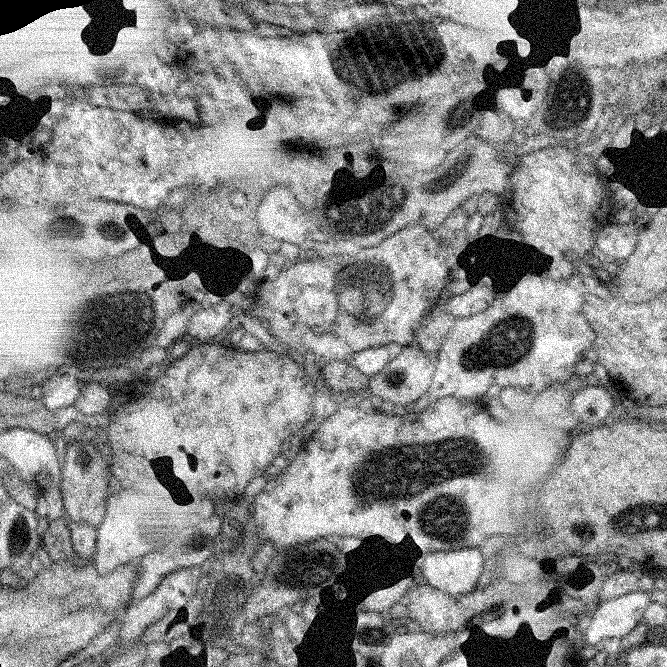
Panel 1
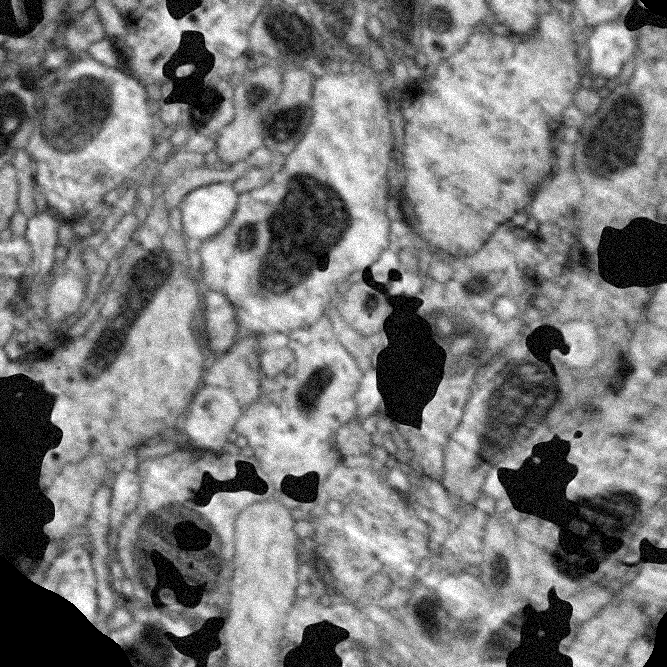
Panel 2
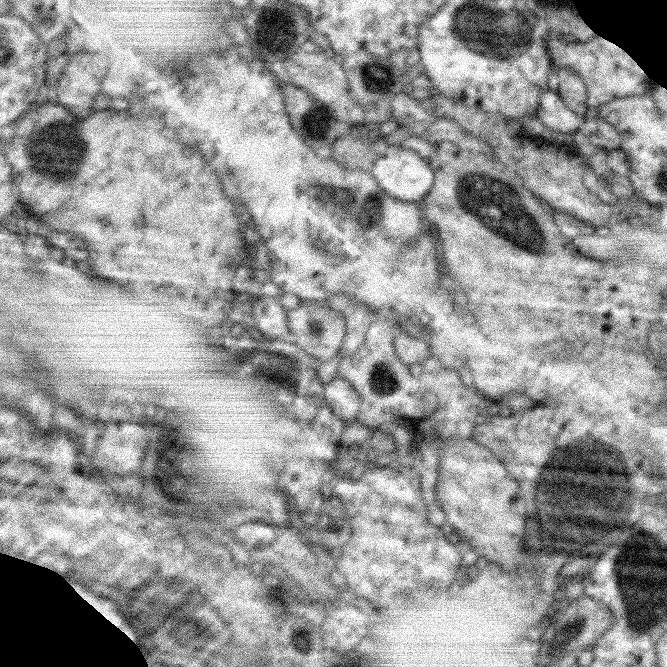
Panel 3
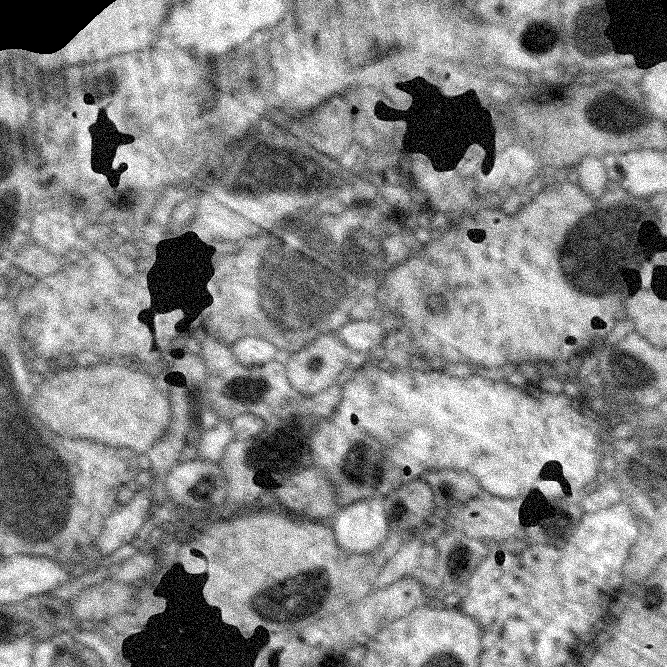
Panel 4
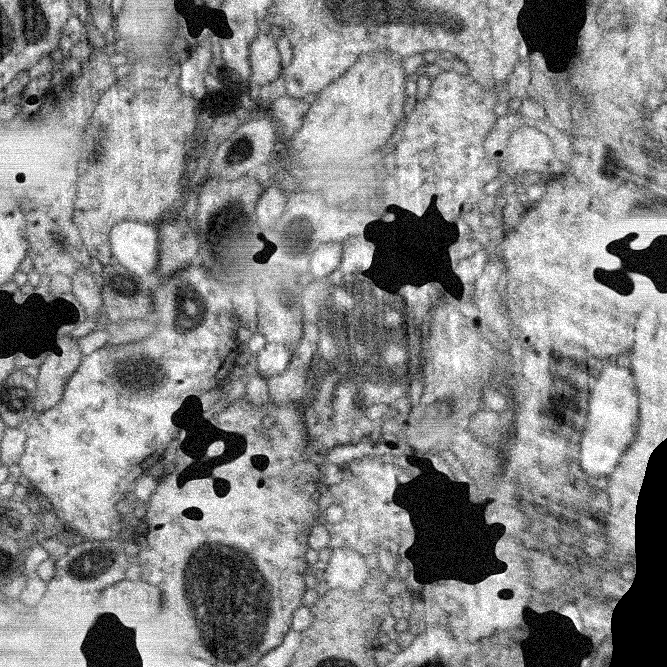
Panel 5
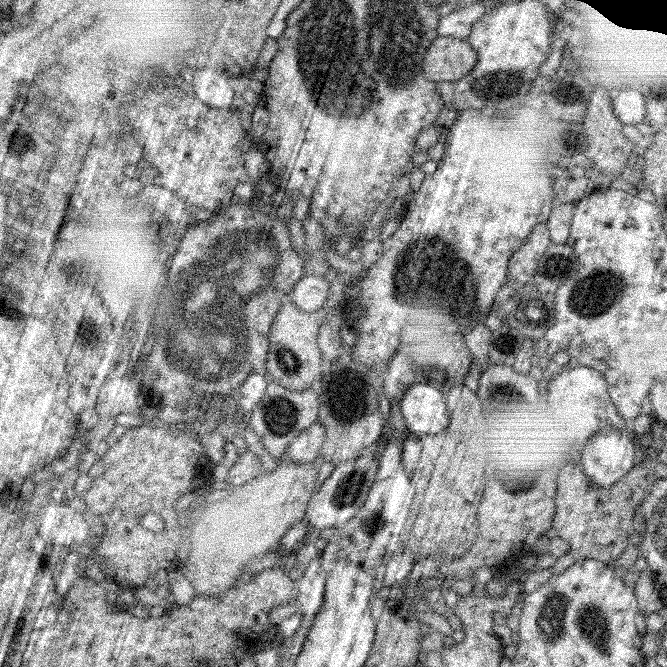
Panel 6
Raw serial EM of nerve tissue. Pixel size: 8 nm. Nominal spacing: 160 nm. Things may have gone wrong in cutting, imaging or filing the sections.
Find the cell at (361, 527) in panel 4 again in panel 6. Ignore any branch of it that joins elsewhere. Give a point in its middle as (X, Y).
(424, 411)

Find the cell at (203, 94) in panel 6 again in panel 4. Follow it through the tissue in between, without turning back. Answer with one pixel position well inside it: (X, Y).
(514, 165)

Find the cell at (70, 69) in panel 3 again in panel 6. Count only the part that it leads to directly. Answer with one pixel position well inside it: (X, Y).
(447, 59)

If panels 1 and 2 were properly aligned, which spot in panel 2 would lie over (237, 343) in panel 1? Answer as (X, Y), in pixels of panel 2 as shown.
(506, 225)

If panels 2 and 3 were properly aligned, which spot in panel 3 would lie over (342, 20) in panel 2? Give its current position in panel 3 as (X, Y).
(216, 41)

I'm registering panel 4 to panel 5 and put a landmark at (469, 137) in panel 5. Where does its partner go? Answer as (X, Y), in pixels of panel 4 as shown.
(84, 296)

